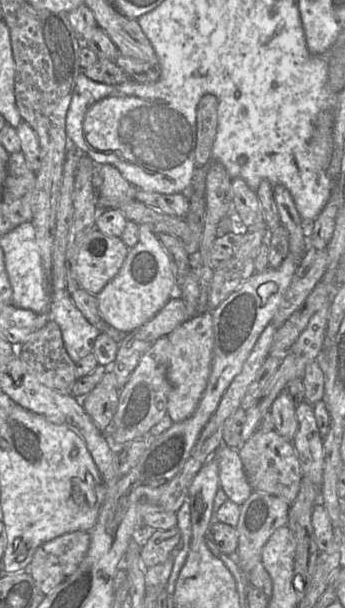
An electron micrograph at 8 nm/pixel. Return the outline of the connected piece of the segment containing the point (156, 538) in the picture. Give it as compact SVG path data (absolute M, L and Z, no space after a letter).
M156 530L141 547L140 560L145 569L162 565L180 542L180 530Z

